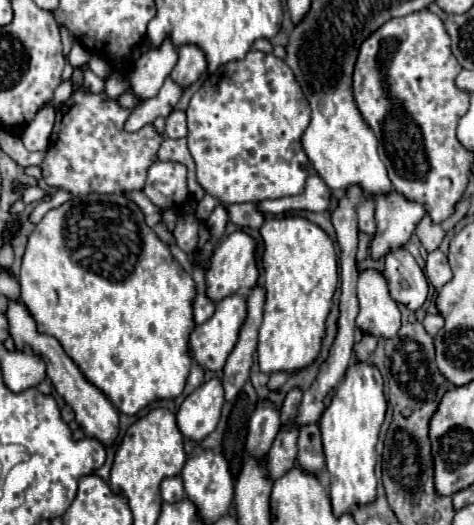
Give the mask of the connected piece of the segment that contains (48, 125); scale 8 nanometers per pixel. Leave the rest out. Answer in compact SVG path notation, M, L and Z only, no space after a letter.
M44 103L36 117L22 131L22 143L28 151L46 151L50 143L50 133L54 127L56 109L52 103Z

